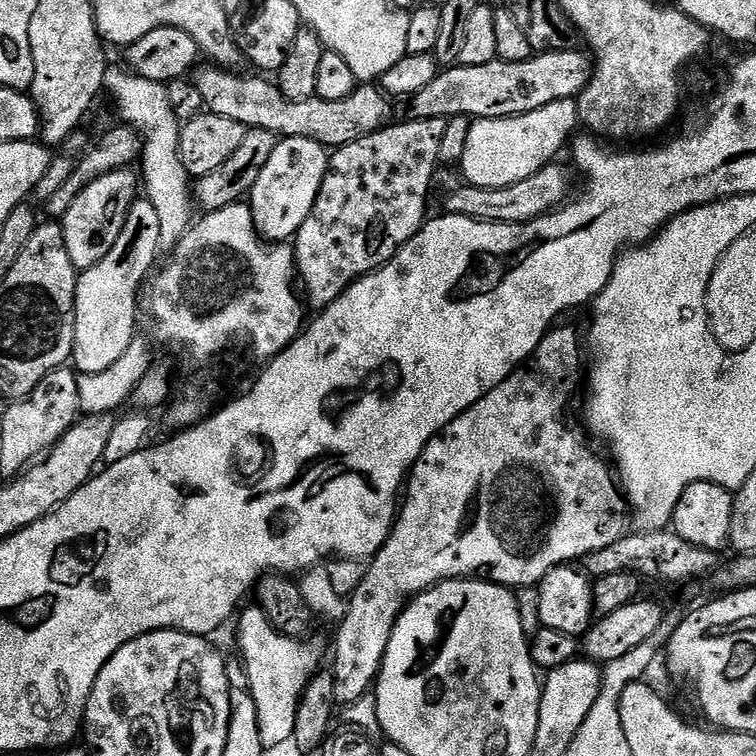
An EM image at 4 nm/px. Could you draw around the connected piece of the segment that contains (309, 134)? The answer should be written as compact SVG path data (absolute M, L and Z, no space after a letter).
M204 62L191 73L190 78L198 86L207 111L234 118L234 122L242 122L245 130L261 128L272 132L277 138L310 138L329 150L335 150L350 142L358 142L358 138L366 138L366 134L374 134L389 127L394 120L393 97L372 82L361 83L346 98L323 100L321 96L314 95L305 100L291 100L282 94L279 83L272 81L271 84L268 81L271 79L260 74L240 74L239 71Z

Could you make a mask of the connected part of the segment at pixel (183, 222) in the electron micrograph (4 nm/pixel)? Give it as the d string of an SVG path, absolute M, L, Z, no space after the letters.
M109 66L104 75L105 93L112 95L116 108L120 111L119 119L128 127L136 129L144 138L144 176L142 172L142 188L146 198L158 210L158 219L162 226L161 245L171 250L183 238L193 223L194 188L190 183L188 171L180 157L181 121L177 120L170 106L170 94L167 84L150 82L150 78L142 78L127 67Z

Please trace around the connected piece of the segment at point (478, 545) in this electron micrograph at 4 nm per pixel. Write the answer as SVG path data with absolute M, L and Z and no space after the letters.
M561 326L553 327L545 336L542 338L542 342L534 350L534 354L530 359L524 361L516 371L509 374L508 377L504 379L502 383L498 386L494 386L494 390L490 390L490 394L486 394L478 402L474 402L474 406L470 406L470 410L466 410L458 418L454 418L454 422L450 422L444 427L439 434L437 434L434 439L426 446L426 450L422 450L422 454L414 462L411 472L408 473L408 479L406 481L406 495L403 497L402 503L398 508L398 515L396 518L396 523L392 526L392 533L386 538L386 542L376 551L376 555L371 557L370 563L367 565L369 568L365 567L363 569L360 581L358 586L353 590L351 596L347 597L346 603L347 608L345 610L345 616L342 618L338 624L339 630L336 634L336 661L330 665L330 671L333 678L336 680L334 682L334 690L336 691L336 702L337 705L347 706L352 703L358 702L359 699L363 696L369 695L373 691L374 685L376 683L376 678L380 674L380 667L384 661L384 655L386 654L386 646L390 646L390 634L394 630L396 625L396 620L400 616L401 612L404 610L404 605L408 603L409 599L413 596L416 596L420 592L424 592L427 588L433 588L435 584L441 584L444 580L458 580L461 578L476 578L480 577L486 580L492 581L493 584L502 584L506 588L513 590L519 590L522 588L536 588L539 585L539 582L542 578L546 578L546 574L550 574L550 570L555 568L567 565L569 562L580 562L583 561L585 556L588 556L594 550L604 550L606 546L614 546L614 542L621 540L626 533L629 531L628 520L630 524L630 505L622 495L621 485L618 483L617 477L614 475L614 468L607 459L603 460L594 449L588 445L589 437L586 435L585 429L583 427L575 428L574 425L568 421L568 403L572 400L572 395L576 392L576 387L581 387L582 384L582 373L586 368L586 352L583 352L580 349L580 336L572 328L560 328Z

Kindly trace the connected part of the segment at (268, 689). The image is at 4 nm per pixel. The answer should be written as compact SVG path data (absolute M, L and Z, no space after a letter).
M259 606L251 607L245 607L238 616L238 621L240 620L238 656L247 670L249 688L254 694L255 705L258 706L258 730L262 730L262 742L267 749L294 734L294 718L298 718L302 694L321 667L320 652L314 645L304 644L308 642L303 639L295 640L283 636L268 621Z

